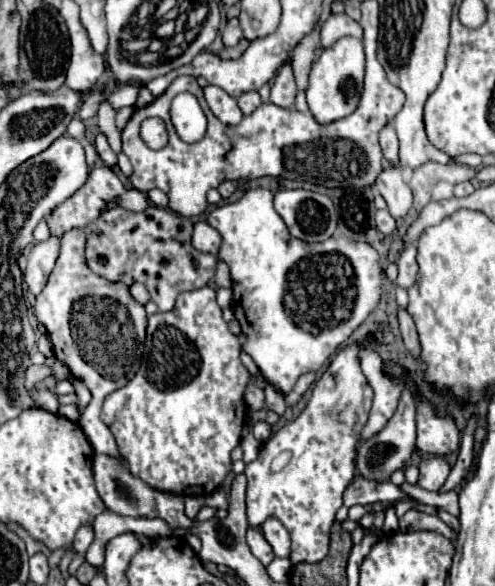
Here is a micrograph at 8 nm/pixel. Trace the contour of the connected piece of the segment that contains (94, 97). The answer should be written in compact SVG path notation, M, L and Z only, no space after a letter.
M103 92L103 94L91 94L89 98L85 98L85 102L83 102L81 110L79 110L79 118L81 118L81 120L87 120L87 118L95 116L95 114L97 114L97 106L99 106L99 102L105 100L105 98L107 98L105 92Z

